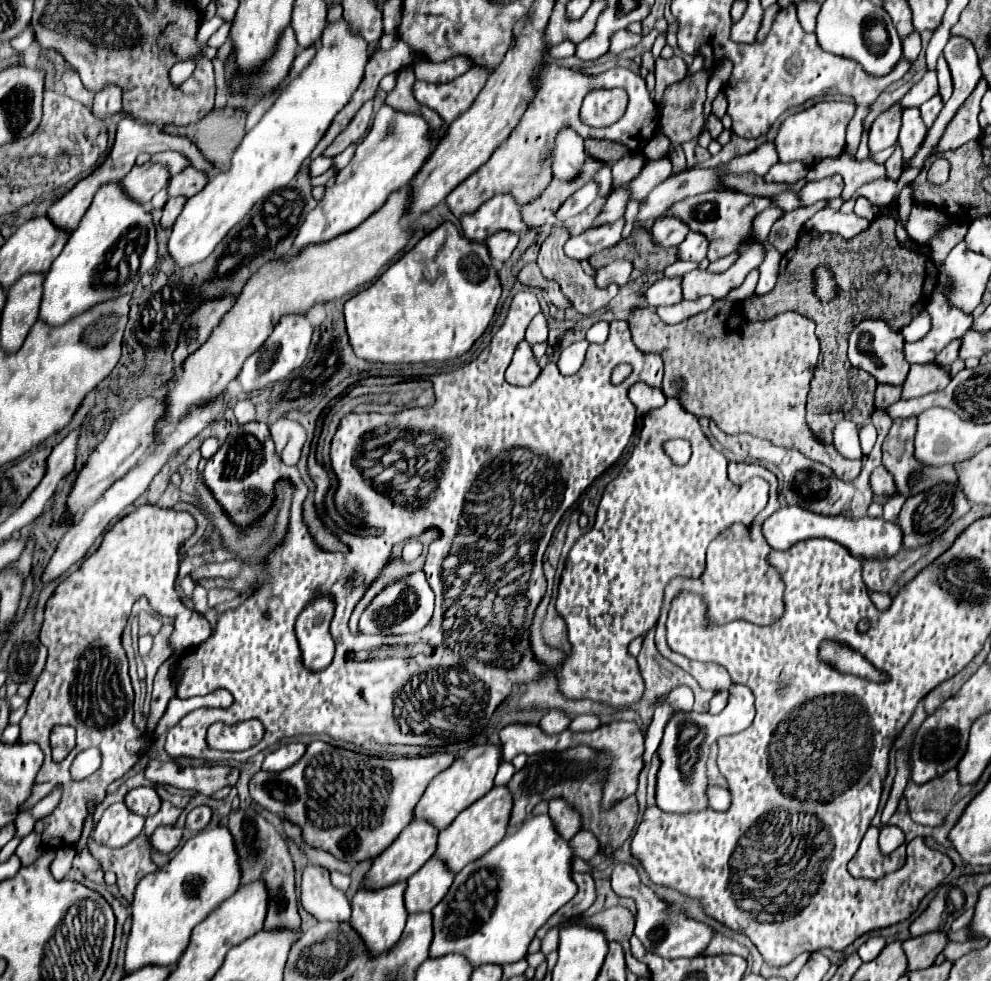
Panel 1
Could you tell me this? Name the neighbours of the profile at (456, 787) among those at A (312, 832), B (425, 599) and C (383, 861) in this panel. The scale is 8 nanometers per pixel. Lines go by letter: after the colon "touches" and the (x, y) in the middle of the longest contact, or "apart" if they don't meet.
A: touches (428, 785)
B: apart
C: touches (428, 821)

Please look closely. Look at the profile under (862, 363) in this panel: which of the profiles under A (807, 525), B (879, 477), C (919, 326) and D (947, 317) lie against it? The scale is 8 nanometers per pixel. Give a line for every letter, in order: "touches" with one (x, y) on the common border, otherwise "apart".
A: apart
B: apart
C: touches (902, 336)
D: touches (904, 355)

